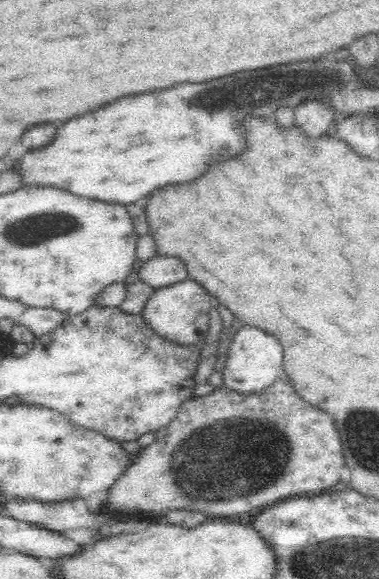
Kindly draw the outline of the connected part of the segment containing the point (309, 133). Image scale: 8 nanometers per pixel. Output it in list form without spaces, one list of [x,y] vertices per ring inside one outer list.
[[[306,103],[296,108],[295,128],[302,133],[302,139],[306,141],[325,138],[328,128],[332,126],[334,118],[332,111],[323,104]]]

